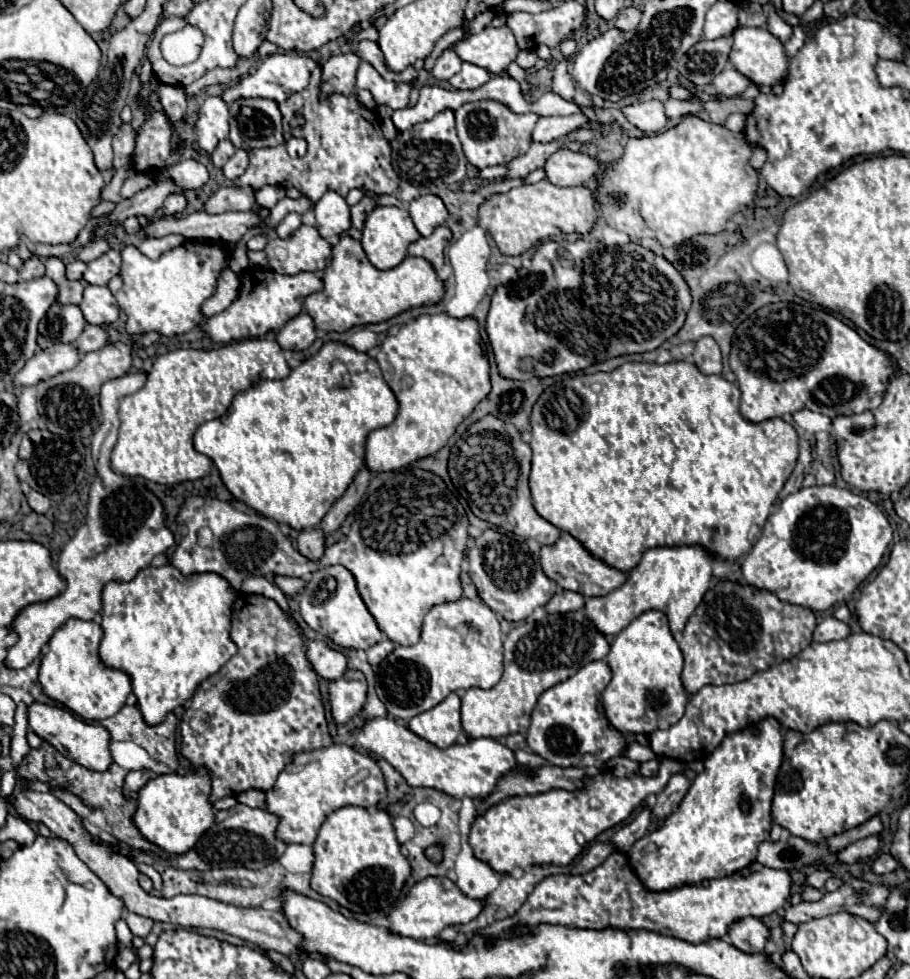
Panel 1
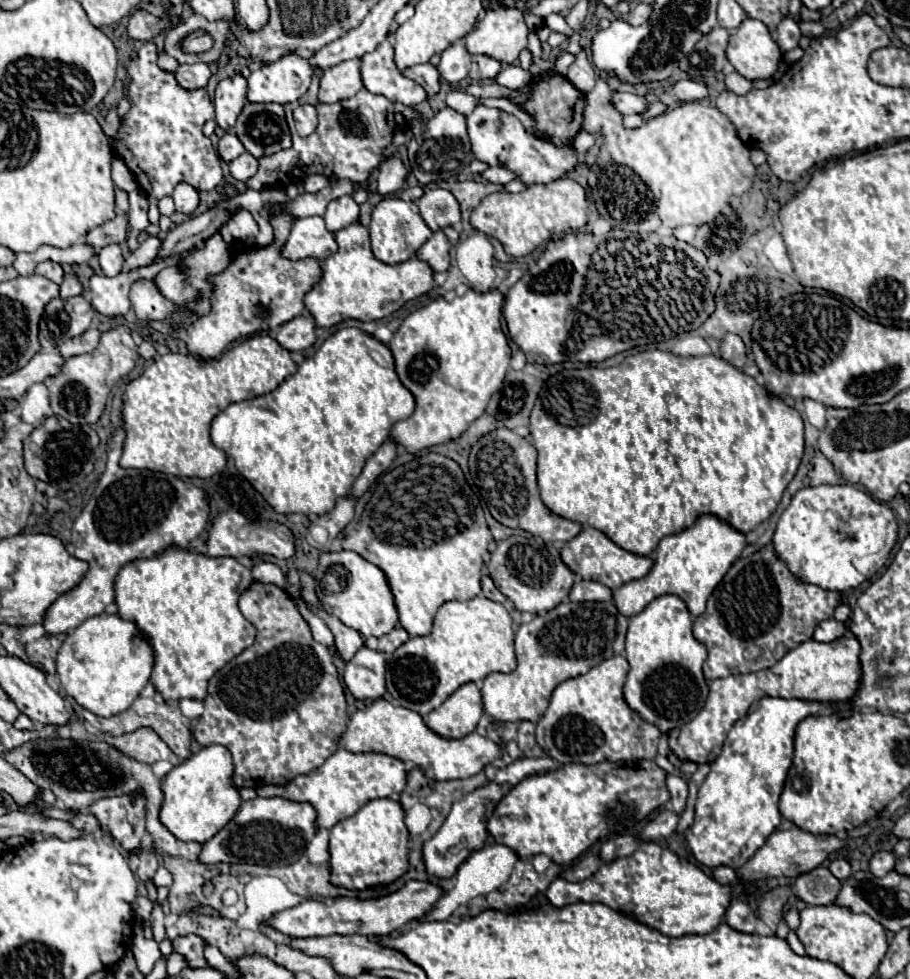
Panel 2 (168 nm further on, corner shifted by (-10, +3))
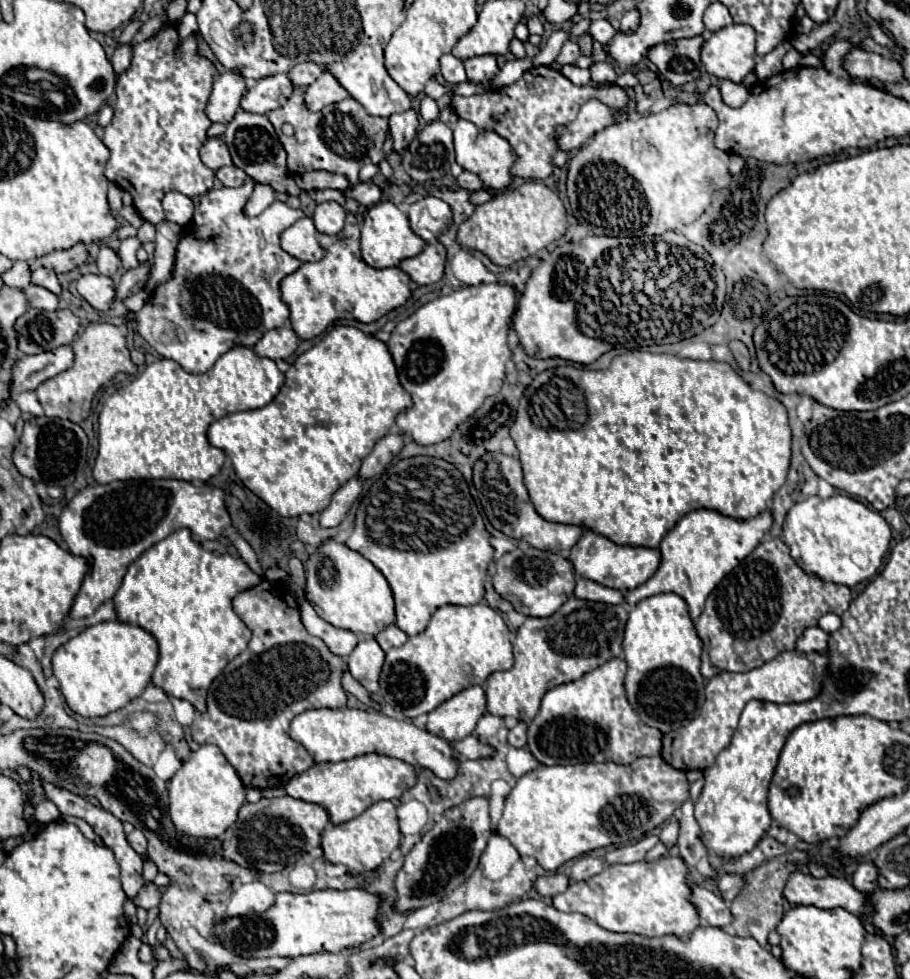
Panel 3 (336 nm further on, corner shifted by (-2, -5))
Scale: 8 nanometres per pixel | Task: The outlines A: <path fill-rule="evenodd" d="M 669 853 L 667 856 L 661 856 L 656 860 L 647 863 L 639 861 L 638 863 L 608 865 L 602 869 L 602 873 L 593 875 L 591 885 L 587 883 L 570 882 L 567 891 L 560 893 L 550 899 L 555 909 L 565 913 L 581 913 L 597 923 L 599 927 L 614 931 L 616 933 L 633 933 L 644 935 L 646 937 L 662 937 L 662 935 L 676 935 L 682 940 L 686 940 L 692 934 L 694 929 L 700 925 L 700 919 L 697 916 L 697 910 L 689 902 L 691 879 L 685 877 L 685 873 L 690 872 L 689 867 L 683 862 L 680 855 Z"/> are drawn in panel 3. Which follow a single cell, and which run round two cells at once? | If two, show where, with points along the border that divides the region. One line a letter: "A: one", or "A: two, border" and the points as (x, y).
A: one

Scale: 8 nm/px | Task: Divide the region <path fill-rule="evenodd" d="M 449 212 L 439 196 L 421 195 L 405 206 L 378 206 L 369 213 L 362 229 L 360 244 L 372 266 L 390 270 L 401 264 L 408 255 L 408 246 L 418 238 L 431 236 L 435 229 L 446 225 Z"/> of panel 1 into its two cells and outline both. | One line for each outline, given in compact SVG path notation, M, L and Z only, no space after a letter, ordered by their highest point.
M433 193L419 196L407 209L421 237L431 236L435 229L444 227L449 216L443 200Z
M378 206L369 213L362 229L360 244L372 266L378 270L390 270L401 264L408 255L408 246L421 238L407 206Z

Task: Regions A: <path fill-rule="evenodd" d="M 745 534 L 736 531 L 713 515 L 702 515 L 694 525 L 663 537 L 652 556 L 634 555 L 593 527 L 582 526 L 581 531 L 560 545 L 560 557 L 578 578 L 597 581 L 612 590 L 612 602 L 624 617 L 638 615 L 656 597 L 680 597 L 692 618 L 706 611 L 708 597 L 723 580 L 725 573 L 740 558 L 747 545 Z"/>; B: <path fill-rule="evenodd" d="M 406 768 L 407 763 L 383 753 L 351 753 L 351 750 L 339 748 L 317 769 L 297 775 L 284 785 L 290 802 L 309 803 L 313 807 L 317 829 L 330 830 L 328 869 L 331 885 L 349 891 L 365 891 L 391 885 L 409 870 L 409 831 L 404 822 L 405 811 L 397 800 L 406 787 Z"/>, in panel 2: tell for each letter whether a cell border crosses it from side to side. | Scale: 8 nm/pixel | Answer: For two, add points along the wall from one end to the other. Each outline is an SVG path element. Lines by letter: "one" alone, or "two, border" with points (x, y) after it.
A: two, border (652, 556), (652, 566), (643, 576), (629, 580), (612, 590)
B: two, border (396, 799), (393, 797), (383, 797), (368, 800), (354, 813), (339, 820), (330, 830)

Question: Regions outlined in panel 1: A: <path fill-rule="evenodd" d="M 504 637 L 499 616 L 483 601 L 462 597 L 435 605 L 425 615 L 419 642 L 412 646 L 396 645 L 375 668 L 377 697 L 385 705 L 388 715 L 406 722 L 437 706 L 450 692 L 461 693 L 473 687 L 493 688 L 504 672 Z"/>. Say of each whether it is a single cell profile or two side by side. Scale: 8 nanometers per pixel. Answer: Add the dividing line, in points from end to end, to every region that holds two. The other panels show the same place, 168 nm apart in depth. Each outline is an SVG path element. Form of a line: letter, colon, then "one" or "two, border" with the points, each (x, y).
A: one

